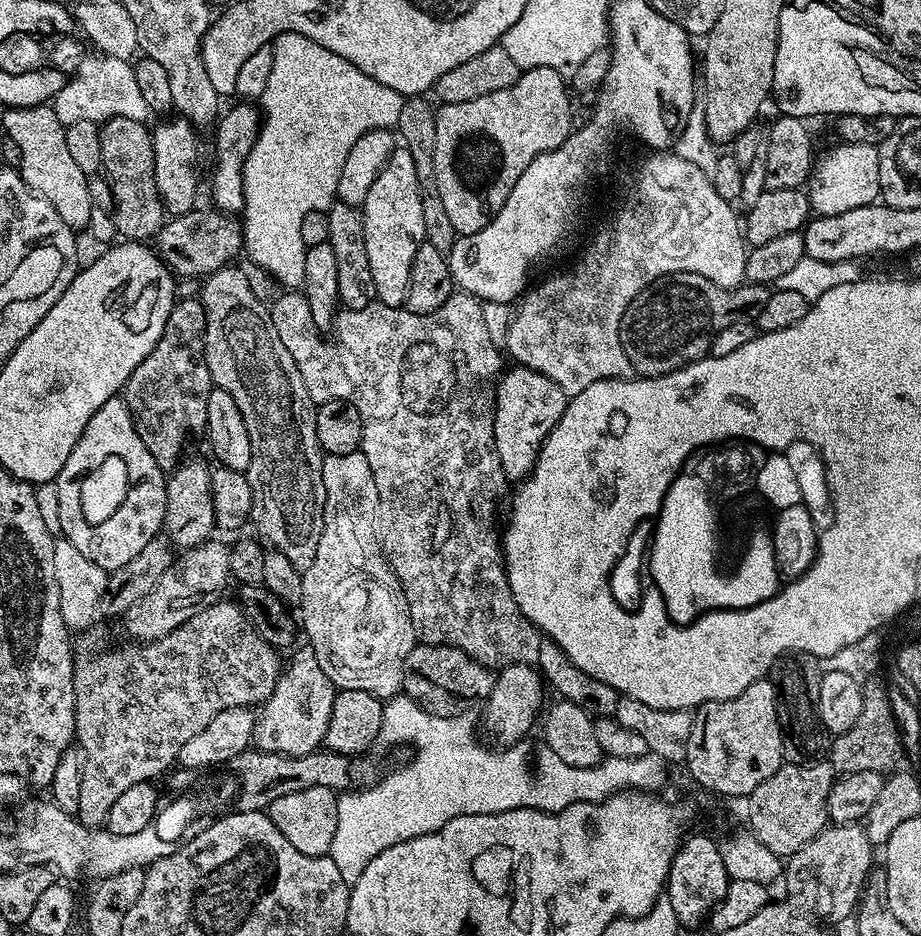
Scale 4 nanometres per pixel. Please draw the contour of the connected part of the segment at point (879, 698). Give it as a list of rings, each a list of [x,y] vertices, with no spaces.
[[[880,678],[867,681],[862,698],[862,714],[858,722],[850,726],[841,736],[831,741],[832,757],[830,763],[837,773],[849,774],[860,771],[878,771],[888,774],[897,767],[904,744],[900,741],[900,728],[896,725],[896,712],[892,709],[892,700],[888,697],[888,688]]]

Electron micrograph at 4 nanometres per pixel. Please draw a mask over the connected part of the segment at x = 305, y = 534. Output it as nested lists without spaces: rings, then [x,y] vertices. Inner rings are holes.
[[[225,266],[219,268],[205,279],[208,281],[204,284],[202,303],[204,305],[204,313],[206,314],[206,330],[204,331],[204,357],[206,358],[206,366],[212,375],[213,385],[226,390],[226,394],[230,394],[230,398],[234,398],[234,403],[238,406],[238,410],[242,410],[242,422],[246,422],[246,434],[250,434],[252,457],[250,458],[250,466],[246,475],[252,487],[252,516],[254,517],[254,524],[256,520],[257,530],[261,532],[259,535],[275,551],[284,554],[296,569],[303,570],[310,566],[310,562],[314,562],[314,554],[318,550],[318,538],[322,538],[324,507],[326,506],[326,486],[322,482],[324,456],[320,451],[320,443],[318,442],[318,434],[316,433],[316,408],[310,398],[310,394],[306,390],[306,386],[302,382],[302,374],[298,374],[298,366],[294,362],[294,358],[290,358],[290,350],[286,350],[286,346],[282,346],[282,338],[278,338],[278,330],[272,321],[269,305],[267,303],[263,304],[256,297],[256,292],[252,289],[251,282],[234,267]]]

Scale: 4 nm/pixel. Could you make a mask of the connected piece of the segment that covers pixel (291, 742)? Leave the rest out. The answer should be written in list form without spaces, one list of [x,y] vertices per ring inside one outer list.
[[[310,646],[303,647],[293,654],[289,664],[287,661],[286,675],[278,681],[272,696],[264,701],[256,716],[252,744],[259,751],[278,756],[305,756],[317,751],[324,743],[338,689],[326,674],[322,674],[314,650]]]

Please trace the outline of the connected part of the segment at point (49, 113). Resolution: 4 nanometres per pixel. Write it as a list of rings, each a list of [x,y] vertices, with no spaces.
[[[42,103],[34,104],[29,108],[9,107],[5,112],[8,113],[4,116],[3,135],[7,139],[18,142],[18,150],[22,150],[22,162],[18,169],[21,178],[29,184],[32,191],[38,193],[42,198],[46,198],[50,202],[50,206],[54,206],[54,210],[58,210],[62,222],[69,224],[73,230],[87,229],[94,216],[94,205],[89,188],[90,180],[79,168],[77,162],[74,162],[73,155],[66,146],[65,125],[61,124],[60,119],[56,116],[55,107]]]

